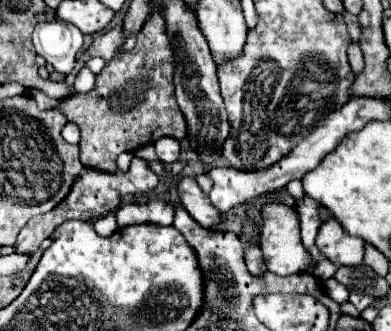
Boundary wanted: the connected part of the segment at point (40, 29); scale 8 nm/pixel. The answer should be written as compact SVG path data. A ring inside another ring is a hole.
M61 19L41 21L33 31L33 45L59 73L69 73L75 65L77 51L83 47L83 33Z

